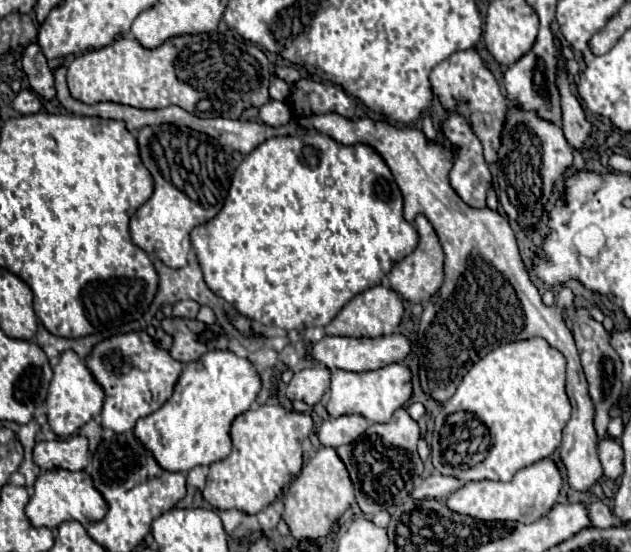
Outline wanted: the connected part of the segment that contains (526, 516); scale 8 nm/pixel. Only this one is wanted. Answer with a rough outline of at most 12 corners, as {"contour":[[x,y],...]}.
{"contour":[[546,458],[510,482],[466,482],[446,500],[478,520],[530,524],[554,506],[562,476]]}

